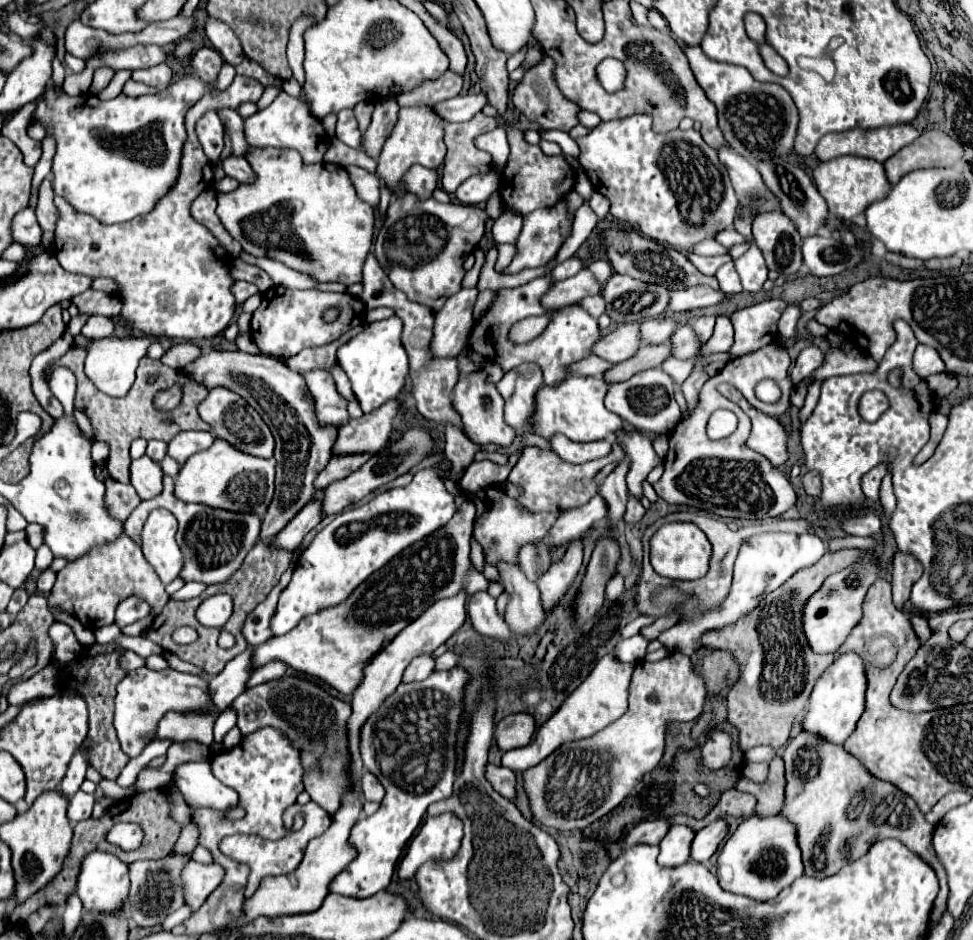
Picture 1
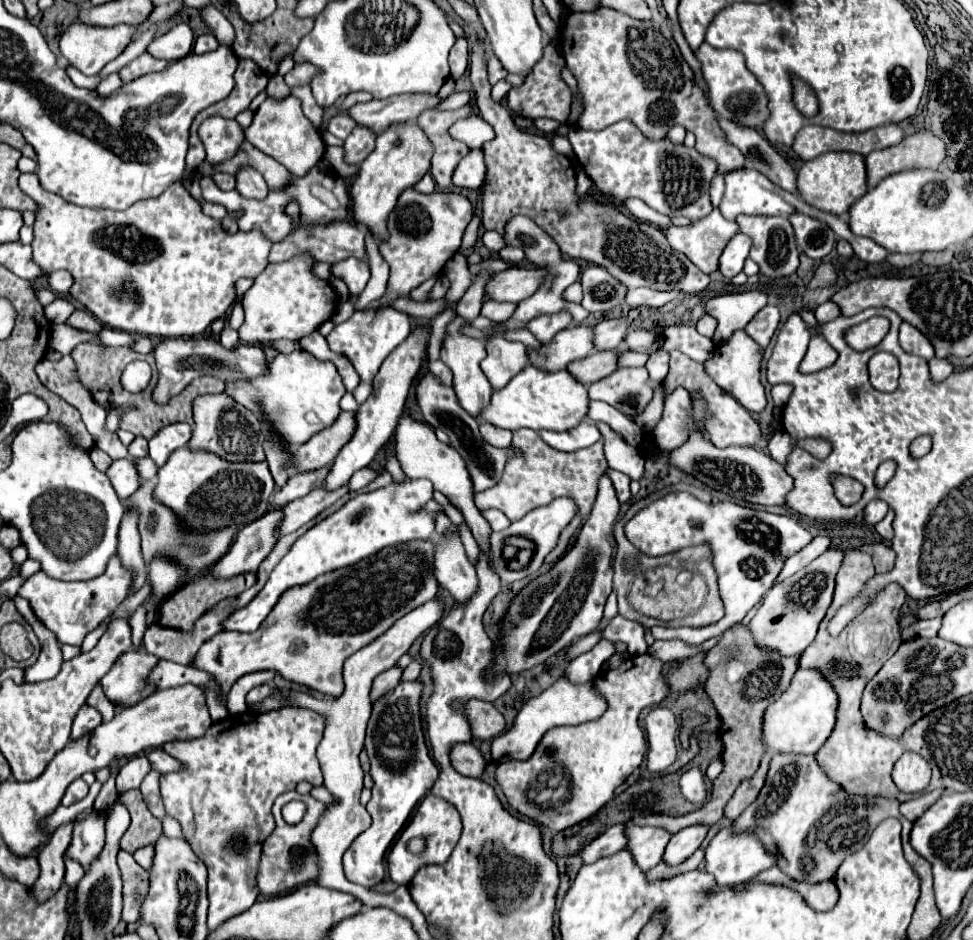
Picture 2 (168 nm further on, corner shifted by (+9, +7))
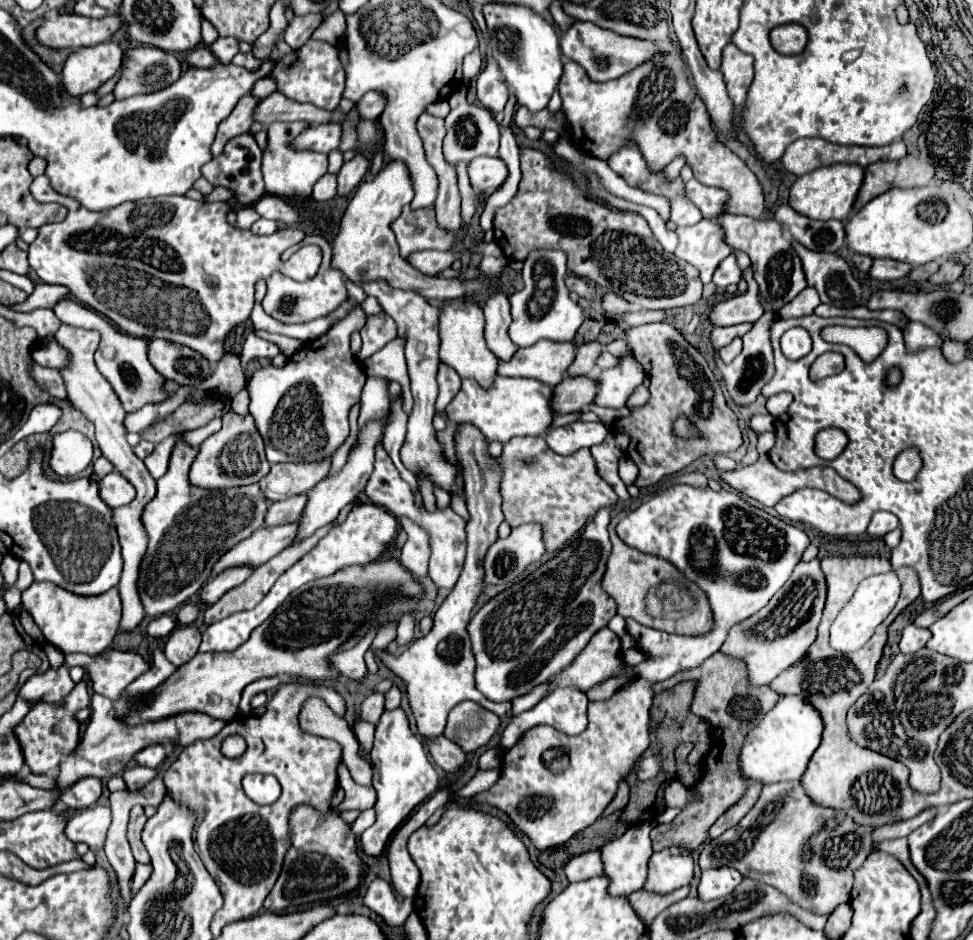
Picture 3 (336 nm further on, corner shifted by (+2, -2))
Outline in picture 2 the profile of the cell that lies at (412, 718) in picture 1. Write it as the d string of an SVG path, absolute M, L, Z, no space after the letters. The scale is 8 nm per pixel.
M401 682L395 690L387 696L379 698L373 704L373 714L367 724L365 736L365 750L371 760L371 776L375 780L371 800L367 802L367 812L371 814L371 826L353 840L343 856L345 876L361 886L375 886L385 876L385 852L389 850L393 838L407 822L415 804L431 790L435 780L439 778L439 768L429 756L425 734L423 734L423 720L419 708L421 684L415 682Z

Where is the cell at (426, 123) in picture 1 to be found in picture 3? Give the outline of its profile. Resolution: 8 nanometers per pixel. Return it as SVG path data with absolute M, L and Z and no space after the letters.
M396 159L390 161L388 165L382 167L378 175L372 179L360 183L356 189L354 197L350 199L348 209L342 215L340 229L332 241L332 265L340 269L350 281L360 283L360 281L374 281L374 279L384 279L396 289L410 289L422 295L424 299L440 299L440 301L450 301L450 299L460 299L466 295L478 295L482 299L488 299L492 293L492 287L486 279L442 279L442 277L428 277L414 269L406 259L400 257L398 245L394 239L394 233L390 225L398 219L400 211L404 205L408 205L414 199L414 187L412 187L412 177L408 173L408 167L404 161Z

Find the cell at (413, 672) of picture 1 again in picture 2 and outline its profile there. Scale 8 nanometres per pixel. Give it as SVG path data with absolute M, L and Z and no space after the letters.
M393 666L391 670L381 672L381 674L375 678L375 682L373 682L373 696L371 696L371 702L375 702L375 700L379 700L381 696L389 694L389 692L399 684L401 672L403 672L403 670L397 668L397 666Z

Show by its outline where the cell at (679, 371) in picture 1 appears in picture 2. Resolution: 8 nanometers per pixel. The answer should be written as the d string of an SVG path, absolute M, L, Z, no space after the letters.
M623 346L617 348L617 366L645 366L647 358L649 358L647 354L633 352L633 350L627 350Z

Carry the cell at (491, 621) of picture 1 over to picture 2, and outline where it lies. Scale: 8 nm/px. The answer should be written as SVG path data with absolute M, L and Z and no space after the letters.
M455 532L435 538L435 576L437 582L451 592L457 602L465 602L477 590L475 568Z

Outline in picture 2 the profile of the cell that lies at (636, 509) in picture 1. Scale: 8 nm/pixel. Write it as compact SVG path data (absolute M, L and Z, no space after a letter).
M607 470L605 472L609 478L611 478L611 482L613 482L613 486L615 486L615 492L617 492L617 498L619 498L619 502L627 502L629 498L631 498L631 492L629 492L629 476L625 476L623 472L617 472L617 470Z

